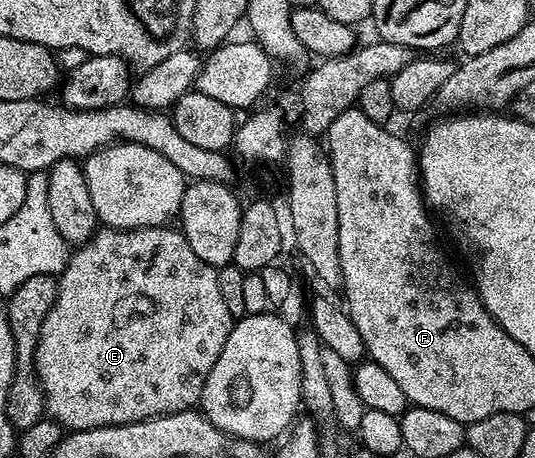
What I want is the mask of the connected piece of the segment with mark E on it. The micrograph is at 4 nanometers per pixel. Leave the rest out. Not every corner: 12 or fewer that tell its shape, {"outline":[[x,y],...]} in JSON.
{"outline":[[174,226],[69,253],[34,369],[70,432],[185,412],[236,319]]}

